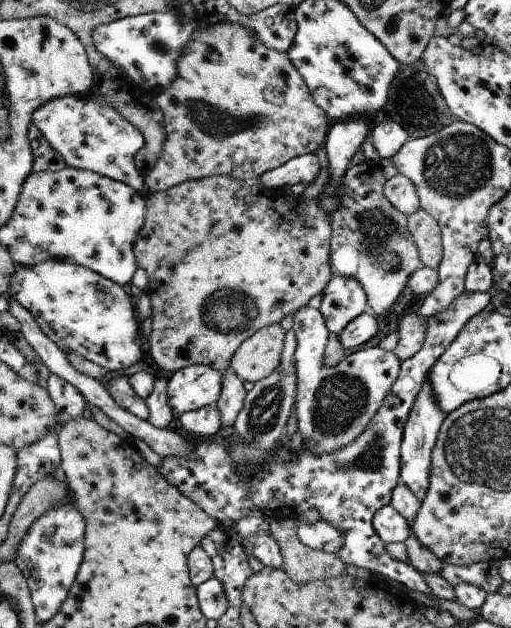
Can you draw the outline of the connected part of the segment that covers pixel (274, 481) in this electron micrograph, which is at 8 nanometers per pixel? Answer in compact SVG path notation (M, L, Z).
M463 292L461 296L457 296L455 298L454 302L451 302L451 305L447 310L443 310L443 312L439 312L439 314L433 314L430 318L427 318L425 320L426 325L424 326L425 329L425 341L423 342L423 348L417 352L412 358L409 358L408 360L401 361L400 364L400 374L398 377L398 380L391 386L391 390L389 390L389 394L387 394L386 398L383 398L383 404L381 404L381 407L379 410L377 410L377 414L371 418L371 422L365 426L365 430L359 434L359 438L355 438L355 442L351 442L349 446L343 446L343 449L341 450L335 450L333 454L321 454L321 456L317 456L315 458L314 454L311 454L311 452L307 452L307 448L301 448L299 452L291 452L290 448L288 447L288 442L283 441L281 443L281 446L275 451L275 454L273 457L271 457L271 460L267 462L265 460L265 464L261 464L261 468L259 468L259 472L255 472L251 478L245 478L245 476L241 476L239 474L239 470L237 470L237 464L231 460L231 454L229 454L229 450L227 450L227 442L225 442L226 439L229 439L229 432L228 433L220 433L213 437L212 439L207 440L195 440L193 441L193 444L197 446L195 448L195 454L189 458L185 458L185 456L165 456L161 460L161 466L158 466L158 470L162 472L163 478L167 480L169 483L173 483L175 487L178 488L179 491L182 492L183 495L186 495L187 498L193 500L195 503L198 504L199 507L202 508L203 511L206 512L207 515L210 516L210 518L213 518L217 522L223 522L223 521L233 521L237 523L239 520L246 518L246 517L255 517L255 518L263 518L265 520L269 520L270 518L285 518L289 519L291 516L291 519L297 519L299 516L301 516L303 513L305 513L309 509L316 509L321 517L321 520L325 520L325 522L329 522L331 526L335 526L339 532L343 532L343 546L339 548L338 556L343 560L344 564L347 565L354 565L359 568L367 569L371 571L371 573L374 576L385 576L389 579L396 580L397 582L400 582L404 586L406 586L407 589L413 591L413 592L419 592L419 594L424 594L426 597L429 596L429 594L432 592L431 588L429 588L429 584L425 582L425 576L422 576L422 574L417 571L409 562L400 562L399 560L395 560L389 552L387 552L387 548L385 548L386 543L377 536L375 533L374 527L373 527L373 518L375 514L381 509L384 508L386 505L390 505L392 493L393 490L395 490L395 486L398 486L400 473L401 473L401 460L400 460L400 447L404 432L404 425L405 422L407 422L407 418L409 417L411 408L413 407L413 404L415 403L415 398L417 398L417 394L419 394L419 390L421 390L421 386L423 386L423 382L427 379L428 374L430 373L430 369L435 365L435 362L441 357L441 354L447 350L447 346L451 345L451 342L455 340L455 338L459 335L459 332L463 330L463 328L467 325L467 322L471 320L471 318L474 318L477 314L480 314L483 312L483 310L491 307L491 298L490 294L488 292Z

